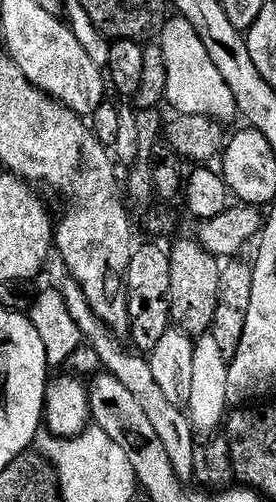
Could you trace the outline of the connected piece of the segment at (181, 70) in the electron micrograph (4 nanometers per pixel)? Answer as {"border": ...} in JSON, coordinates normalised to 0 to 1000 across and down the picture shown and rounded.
{"border":[[[616,36],[580,58],[580,94],[601,125],[605,209],[620,207],[634,225],[678,231],[725,227],[786,239],[808,251],[830,251],[844,239],[866,237],[855,195],[841,195],[841,179],[826,179],[826,163],[797,149],[797,139],[754,116],[754,100],[739,100],[739,84],[710,68],[699,52],[667,38]]]}

